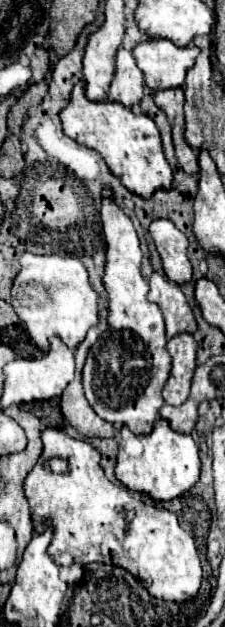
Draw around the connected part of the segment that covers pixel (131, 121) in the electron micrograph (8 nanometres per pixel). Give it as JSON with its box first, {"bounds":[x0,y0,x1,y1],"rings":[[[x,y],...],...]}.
{"bounds":[61,81,173,199],"rings":[[[79,81],[73,89],[69,105],[61,111],[61,121],[65,135],[75,139],[79,145],[99,151],[111,173],[119,177],[131,193],[149,199],[161,187],[171,189],[173,169],[163,155],[159,129],[147,115],[135,115],[131,109],[117,103],[87,101],[85,81]]]}

